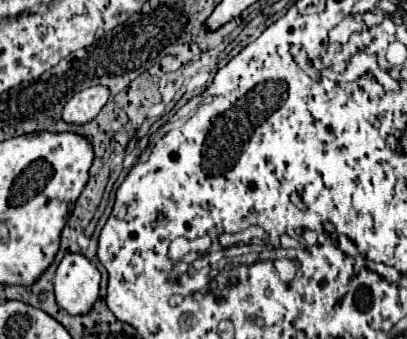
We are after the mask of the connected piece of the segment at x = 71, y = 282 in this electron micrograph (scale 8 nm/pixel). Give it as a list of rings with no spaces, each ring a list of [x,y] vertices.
[[[67,253],[61,259],[53,279],[55,299],[59,307],[71,315],[89,311],[89,307],[99,297],[99,281],[99,269],[83,253]]]

